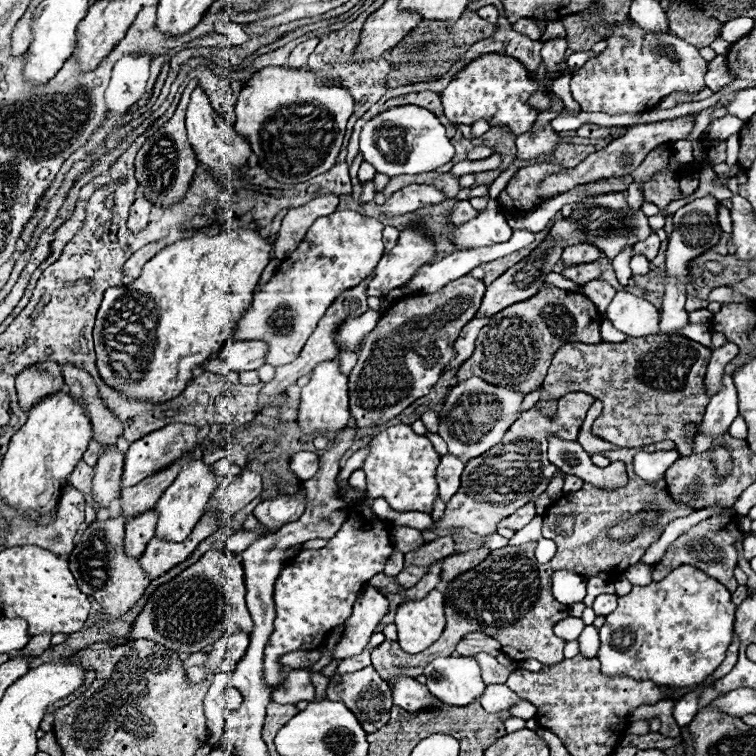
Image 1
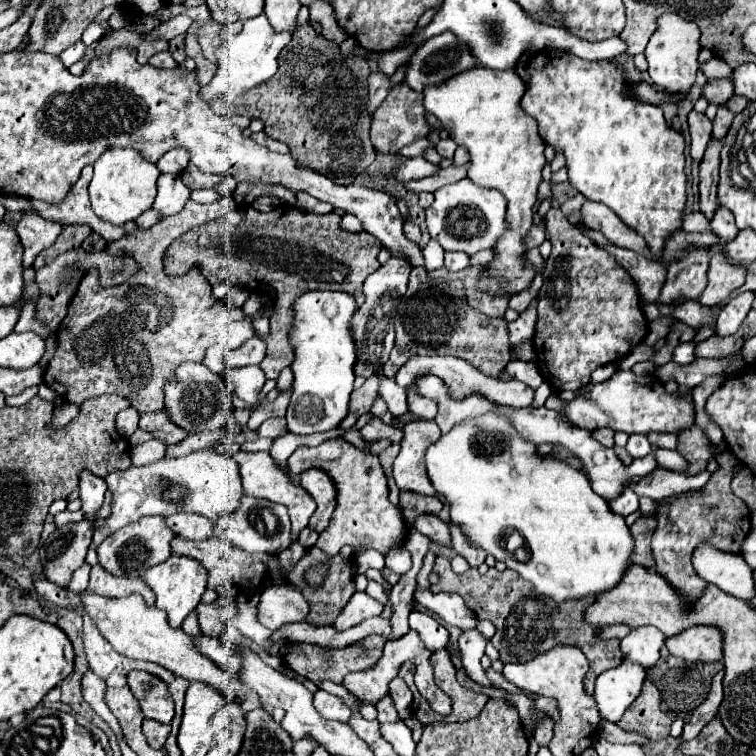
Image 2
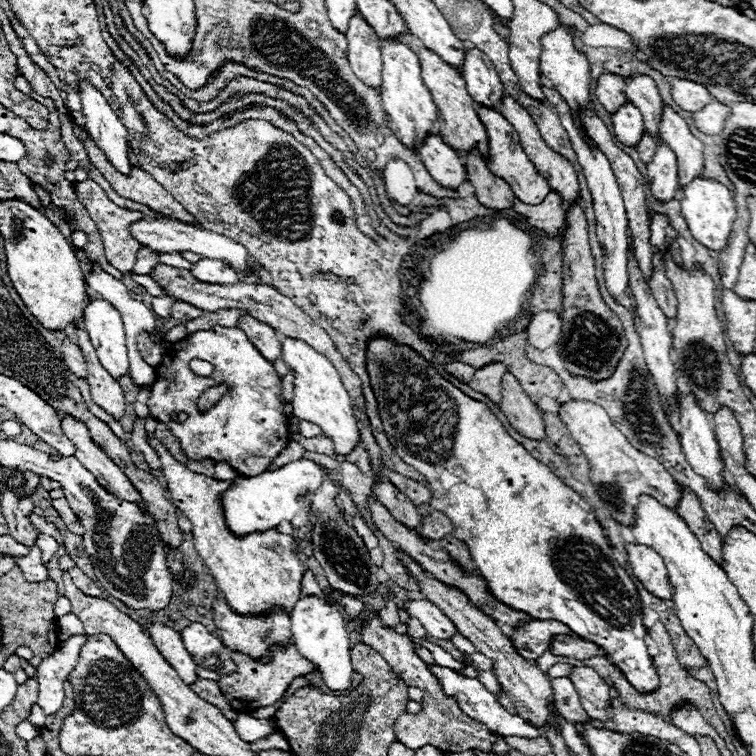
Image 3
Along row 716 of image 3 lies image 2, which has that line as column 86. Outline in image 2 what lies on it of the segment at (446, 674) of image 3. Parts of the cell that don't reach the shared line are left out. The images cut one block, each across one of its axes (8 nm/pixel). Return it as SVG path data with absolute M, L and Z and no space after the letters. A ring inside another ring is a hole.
M82 472L82 480L80 480L80 500L82 500L82 512L84 518L98 528L100 520L98 520L98 510L104 502L104 492L106 492L106 482L102 478L96 478L90 472Z

